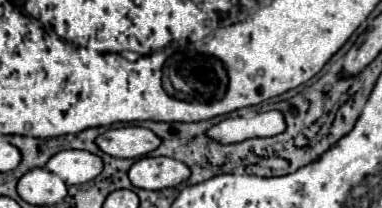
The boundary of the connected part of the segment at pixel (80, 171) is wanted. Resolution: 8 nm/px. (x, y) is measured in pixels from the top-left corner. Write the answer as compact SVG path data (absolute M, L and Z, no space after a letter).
M63 150L57 152L45 166L49 172L57 174L67 182L67 186L85 184L101 174L103 160L87 150Z

